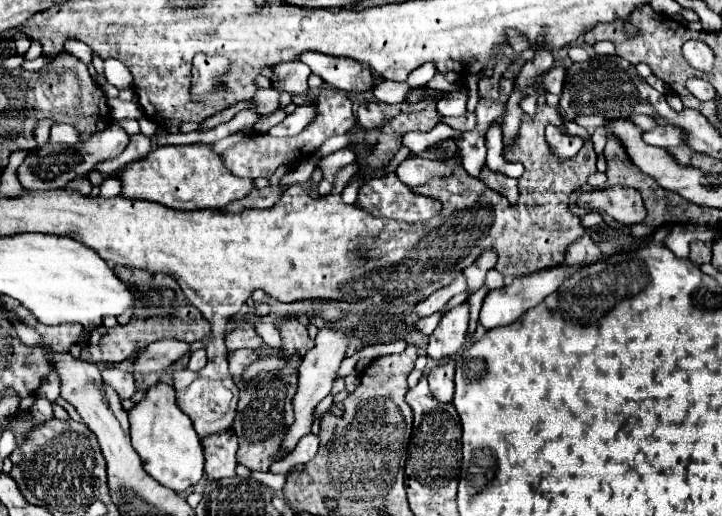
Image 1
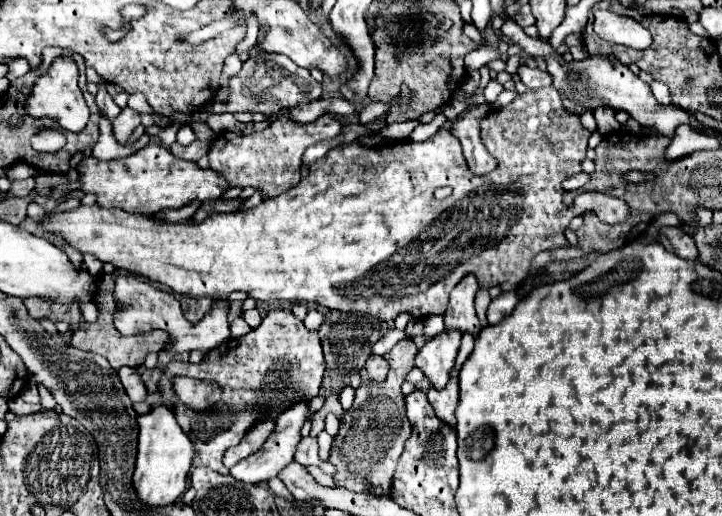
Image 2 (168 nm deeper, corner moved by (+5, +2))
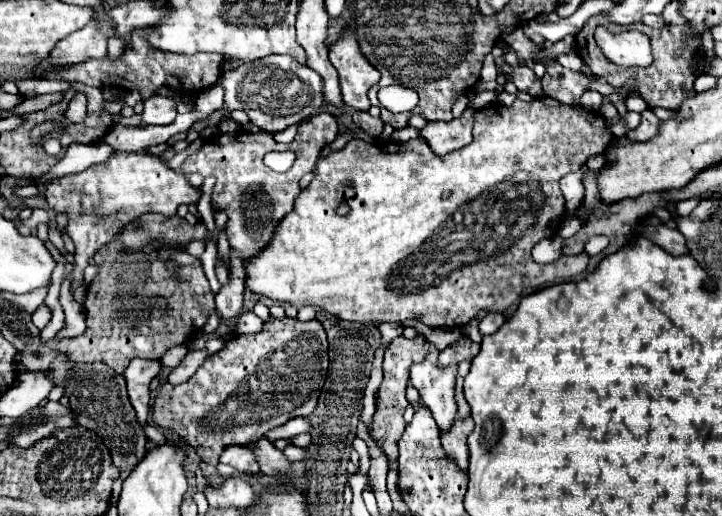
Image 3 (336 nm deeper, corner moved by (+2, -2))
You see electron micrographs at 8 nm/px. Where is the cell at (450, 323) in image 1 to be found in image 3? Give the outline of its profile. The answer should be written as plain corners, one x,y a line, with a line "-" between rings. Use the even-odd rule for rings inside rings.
417,363
411,367
411,385
419,391
421,401
433,413
441,433
447,433
457,419
455,403
457,369
437,369
435,363

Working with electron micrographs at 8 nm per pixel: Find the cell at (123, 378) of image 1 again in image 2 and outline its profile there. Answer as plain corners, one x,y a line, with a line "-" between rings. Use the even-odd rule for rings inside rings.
122,367
118,371
118,377
120,377
120,381
122,381
122,385
124,385
124,389
132,401
144,401
146,399
146,387
144,387
136,369

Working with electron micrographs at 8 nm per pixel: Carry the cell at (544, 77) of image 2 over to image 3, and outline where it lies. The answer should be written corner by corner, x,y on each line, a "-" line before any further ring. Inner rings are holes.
519,65
519,67
511,69
509,71
509,81
513,81
519,91
525,91
525,93
529,93
533,97
541,97
543,95
541,79
527,65

